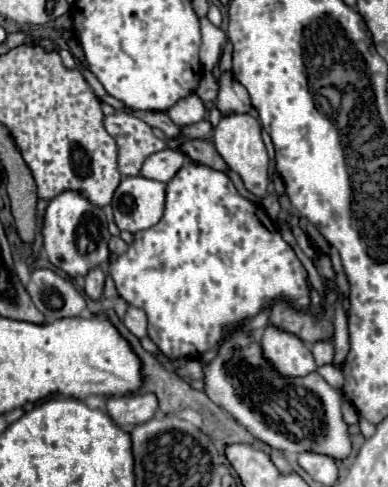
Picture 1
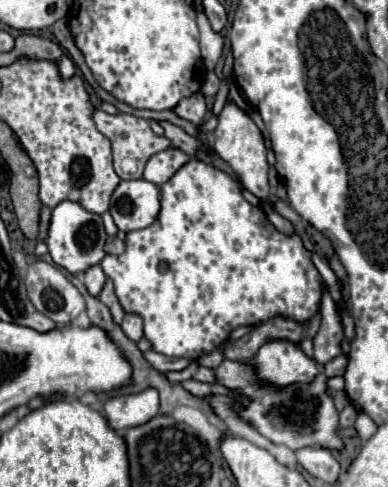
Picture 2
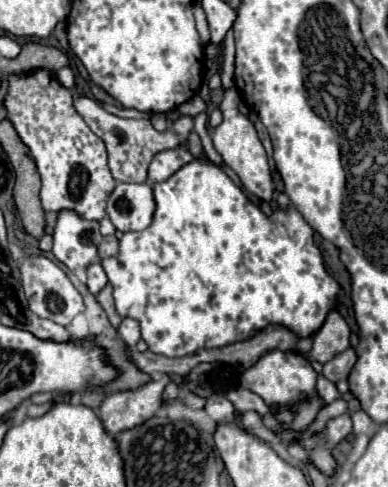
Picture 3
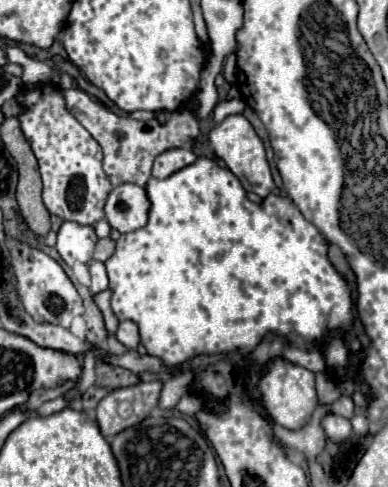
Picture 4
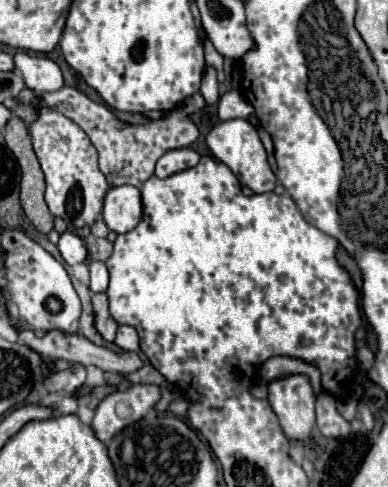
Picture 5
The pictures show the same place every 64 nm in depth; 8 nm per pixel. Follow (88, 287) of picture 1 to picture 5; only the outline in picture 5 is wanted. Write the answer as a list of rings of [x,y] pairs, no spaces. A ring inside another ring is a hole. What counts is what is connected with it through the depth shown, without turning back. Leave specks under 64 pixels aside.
[[[92,262],[90,264],[90,290],[94,294],[106,292],[108,288],[108,270],[104,262]]]

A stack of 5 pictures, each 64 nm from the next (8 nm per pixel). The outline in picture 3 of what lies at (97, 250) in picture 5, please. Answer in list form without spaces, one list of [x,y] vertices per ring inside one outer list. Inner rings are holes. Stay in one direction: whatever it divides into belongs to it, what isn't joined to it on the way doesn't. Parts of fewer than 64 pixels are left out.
[[[106,236],[98,248],[98,258],[104,260],[108,256],[116,256],[118,254],[118,240],[116,236]]]

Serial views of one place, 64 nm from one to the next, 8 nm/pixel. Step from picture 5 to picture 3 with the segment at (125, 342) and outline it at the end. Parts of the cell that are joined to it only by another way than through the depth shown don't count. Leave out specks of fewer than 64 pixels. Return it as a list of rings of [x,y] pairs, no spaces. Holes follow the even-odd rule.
[[[124,318],[122,324],[118,326],[118,334],[128,344],[128,348],[136,348],[136,342],[140,340],[140,326],[132,318]]]

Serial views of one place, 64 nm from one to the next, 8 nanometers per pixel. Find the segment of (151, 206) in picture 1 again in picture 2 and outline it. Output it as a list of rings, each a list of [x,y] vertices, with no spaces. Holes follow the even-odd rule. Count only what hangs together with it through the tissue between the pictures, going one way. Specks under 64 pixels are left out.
[[[146,180],[120,182],[112,194],[110,214],[118,230],[132,232],[148,228],[160,212],[160,190]]]

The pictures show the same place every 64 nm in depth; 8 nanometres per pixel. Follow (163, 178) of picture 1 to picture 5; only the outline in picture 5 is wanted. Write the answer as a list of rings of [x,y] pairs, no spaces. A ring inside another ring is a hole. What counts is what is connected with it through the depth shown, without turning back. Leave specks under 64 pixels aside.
[[[178,148],[178,150],[168,150],[156,164],[156,176],[158,178],[168,178],[176,172],[194,168],[200,162],[200,154],[190,150],[190,148]]]

